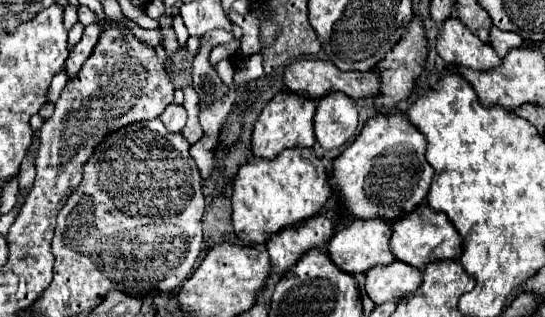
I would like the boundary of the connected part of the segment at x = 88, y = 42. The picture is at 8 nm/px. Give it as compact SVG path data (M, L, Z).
M90 24L84 28L84 36L82 40L70 50L66 64L64 64L64 72L68 74L68 78L74 78L78 74L78 70L82 68L82 64L88 60L88 56L92 54L96 42L100 36L100 24Z

